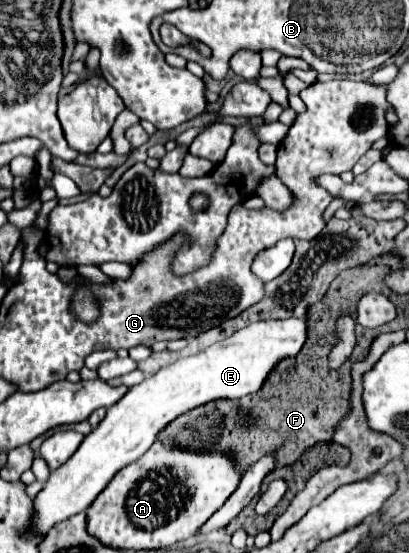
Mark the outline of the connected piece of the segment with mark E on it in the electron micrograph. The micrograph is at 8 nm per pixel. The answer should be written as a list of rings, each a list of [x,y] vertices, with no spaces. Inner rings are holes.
[[[305,318],[259,320],[207,350],[181,358],[161,368],[155,376],[133,386],[117,404],[107,410],[103,422],[81,442],[81,448],[57,470],[51,472],[45,488],[35,496],[35,532],[47,534],[57,522],[83,512],[127,464],[141,458],[157,440],[159,432],[177,416],[213,400],[235,400],[257,392],[277,362],[297,356],[307,340]]]

